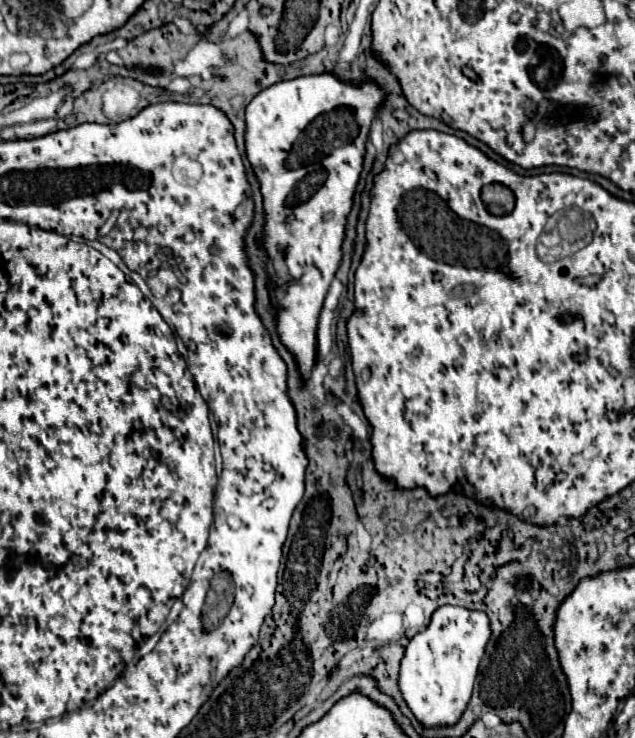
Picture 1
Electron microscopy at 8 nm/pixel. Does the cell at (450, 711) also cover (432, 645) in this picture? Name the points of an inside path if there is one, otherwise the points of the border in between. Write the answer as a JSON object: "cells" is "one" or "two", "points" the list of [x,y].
{"cells":"one","points":[[445,700],[440,660]]}

